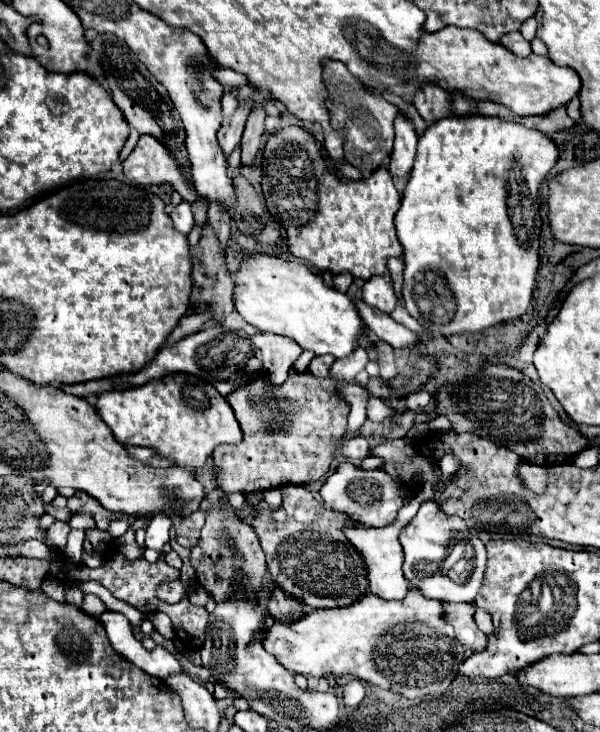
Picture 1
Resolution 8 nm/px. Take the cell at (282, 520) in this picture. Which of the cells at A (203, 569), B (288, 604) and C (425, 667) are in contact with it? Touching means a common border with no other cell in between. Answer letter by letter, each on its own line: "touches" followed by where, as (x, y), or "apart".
A: touches (259, 540)
B: touches (291, 594)
C: touches (339, 606)

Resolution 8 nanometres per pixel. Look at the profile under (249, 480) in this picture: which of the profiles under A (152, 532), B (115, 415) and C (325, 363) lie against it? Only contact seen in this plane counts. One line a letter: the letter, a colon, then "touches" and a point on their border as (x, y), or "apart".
A: apart
B: touches (239, 426)
C: touches (318, 376)

